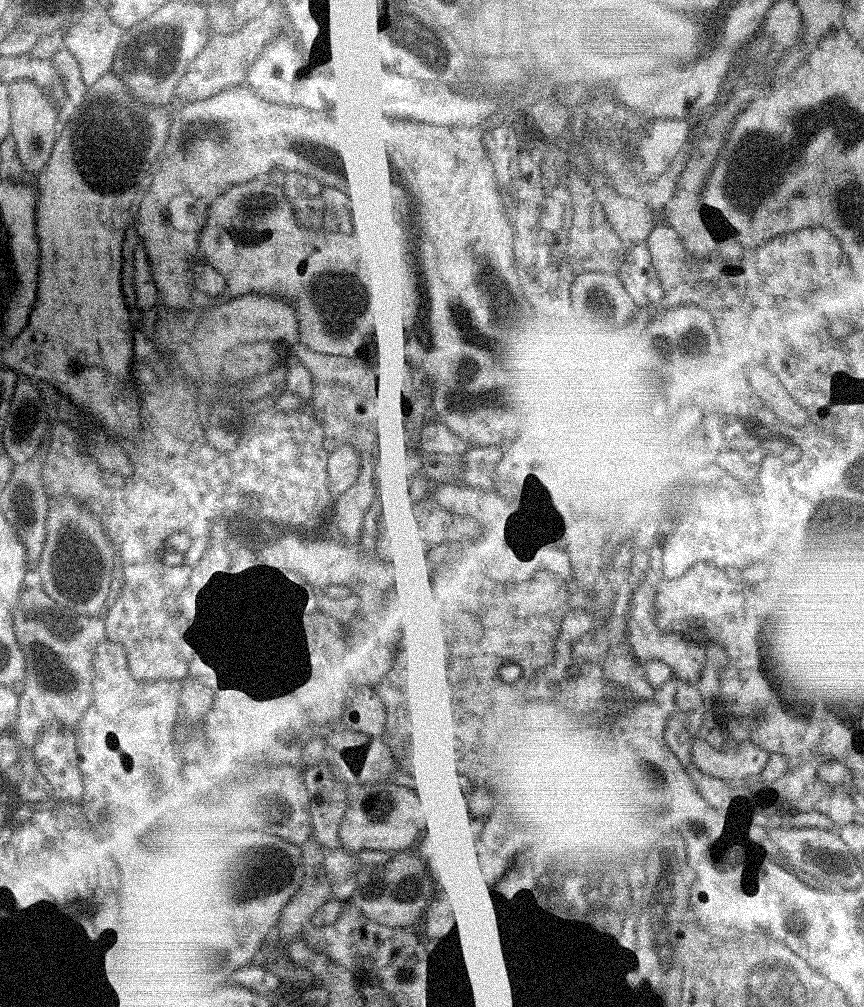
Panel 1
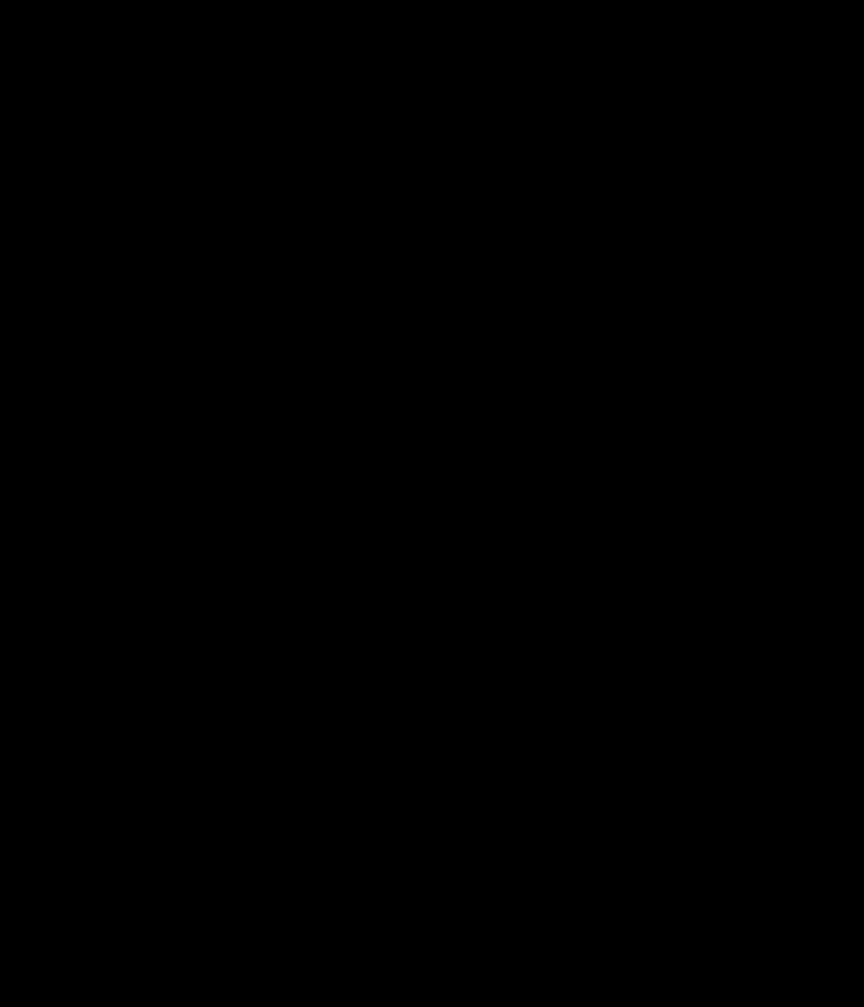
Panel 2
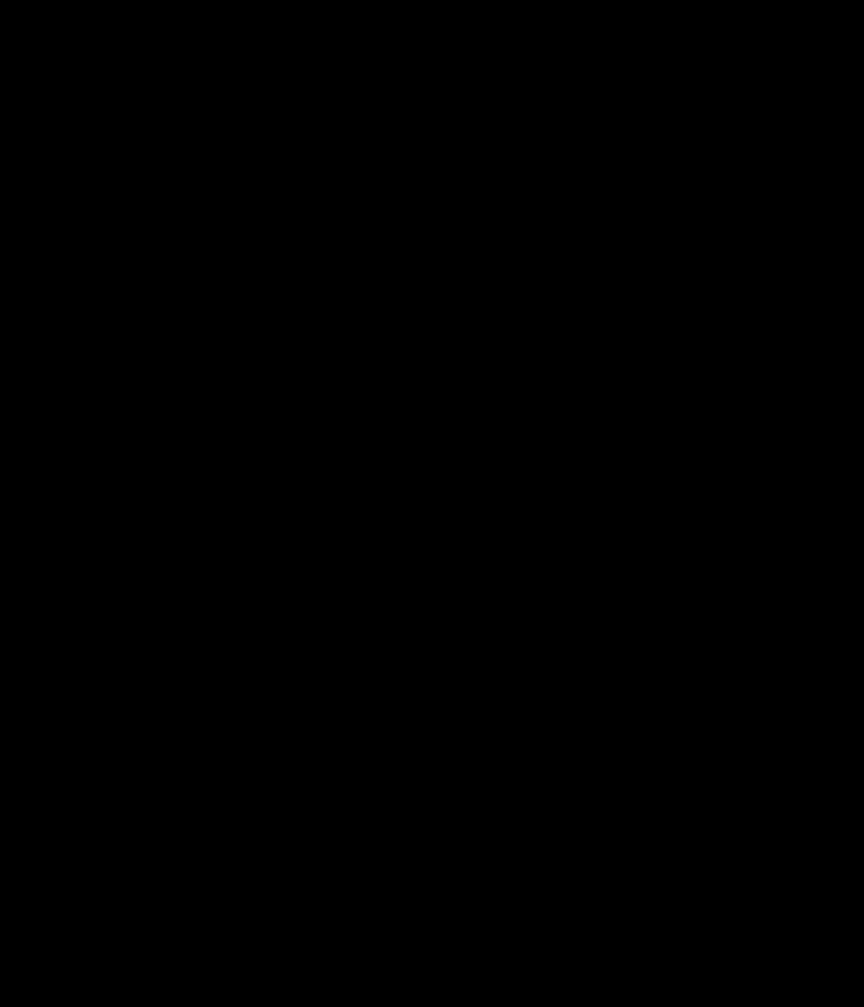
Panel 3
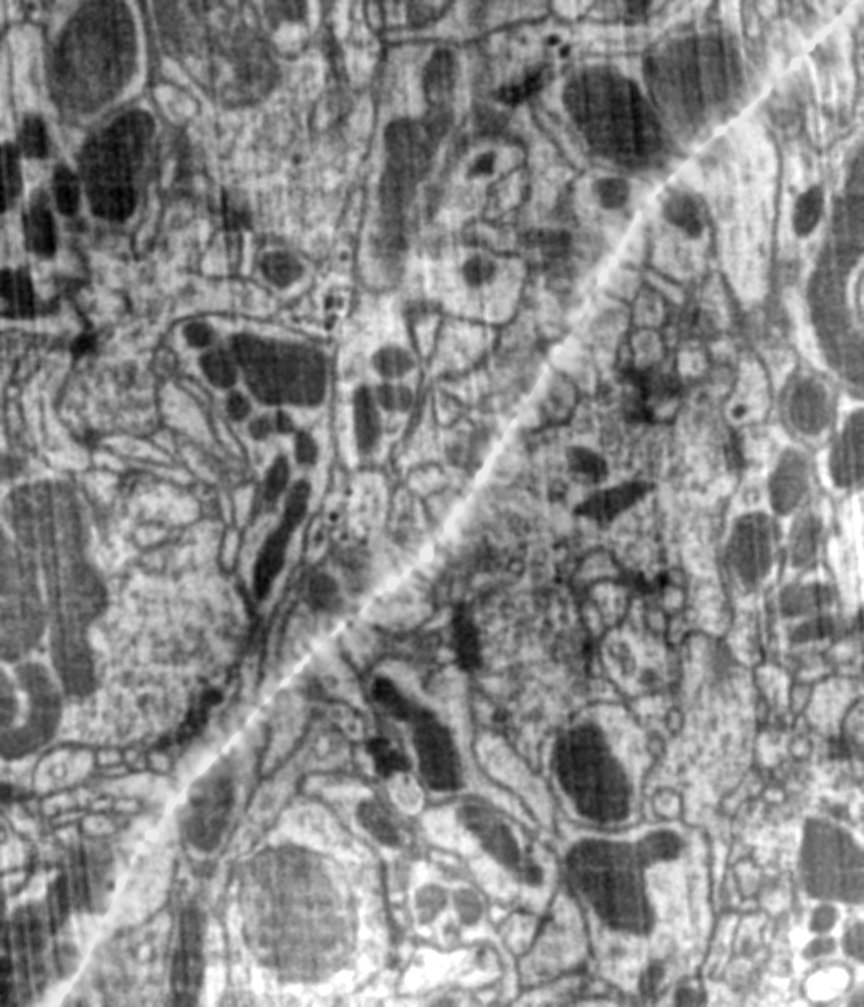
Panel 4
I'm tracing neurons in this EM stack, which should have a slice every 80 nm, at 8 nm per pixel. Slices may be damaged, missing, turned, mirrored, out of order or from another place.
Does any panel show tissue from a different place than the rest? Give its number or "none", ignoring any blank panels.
none

